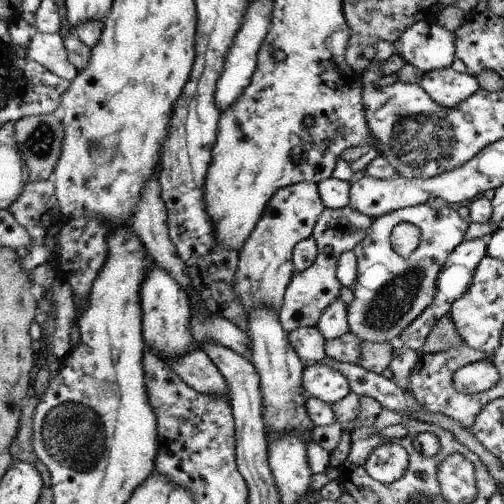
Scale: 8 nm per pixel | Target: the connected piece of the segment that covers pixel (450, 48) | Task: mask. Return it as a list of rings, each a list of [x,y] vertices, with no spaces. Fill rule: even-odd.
[[[420,21],[408,27],[404,34],[396,41],[394,46],[406,65],[413,66],[420,72],[433,71],[434,69],[448,68],[454,62],[456,50],[456,34],[440,27],[436,21]]]

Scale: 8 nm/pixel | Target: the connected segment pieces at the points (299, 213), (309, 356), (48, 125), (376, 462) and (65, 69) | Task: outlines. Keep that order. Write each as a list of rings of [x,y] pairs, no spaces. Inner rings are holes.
[[[302,181],[288,187],[281,188],[269,200],[265,214],[258,220],[246,244],[238,251],[238,268],[234,272],[234,292],[244,308],[244,314],[248,317],[248,312],[254,306],[266,304],[268,308],[279,312],[282,301],[285,298],[285,292],[288,290],[289,283],[292,282],[293,275],[296,273],[293,263],[293,249],[301,240],[307,239],[313,234],[313,228],[317,220],[324,214],[325,204],[322,204],[320,194],[318,194],[318,185],[313,182]]]
[[[302,327],[290,331],[288,342],[294,348],[294,352],[298,353],[298,358],[303,365],[318,363],[326,357],[325,337],[316,327]]]
[[[57,111],[52,114],[30,115],[15,121],[15,124],[16,146],[18,146],[22,160],[28,166],[29,180],[34,182],[34,180],[52,179],[51,174],[64,154],[64,143],[66,142],[61,113]]]
[[[390,441],[374,449],[365,464],[366,472],[385,485],[400,480],[408,468],[409,453],[402,445]]]
[[[34,33],[26,48],[26,58],[43,64],[60,78],[74,80],[77,68],[68,57],[68,49],[60,33]]]

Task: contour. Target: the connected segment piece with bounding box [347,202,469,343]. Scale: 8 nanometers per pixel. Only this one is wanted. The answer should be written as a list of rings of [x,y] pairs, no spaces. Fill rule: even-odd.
[[[427,202],[405,209],[398,209],[390,212],[390,214],[373,219],[374,223],[366,232],[364,240],[353,250],[357,258],[358,272],[355,277],[356,284],[351,289],[354,299],[347,306],[349,331],[354,336],[358,336],[360,340],[397,343],[397,339],[402,332],[433,303],[438,272],[442,270],[442,266],[444,266],[454,248],[464,241],[464,234],[468,230],[469,224],[450,204],[444,208],[432,208]],[[400,222],[410,222],[410,224],[420,228],[420,244],[408,258],[398,256],[398,252],[394,252],[394,248],[390,246],[390,234],[392,234],[394,226],[400,224]]]

